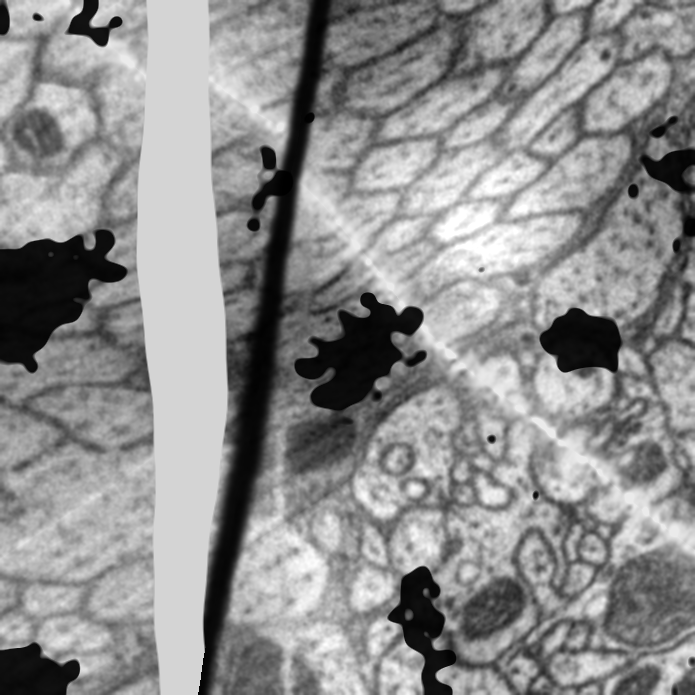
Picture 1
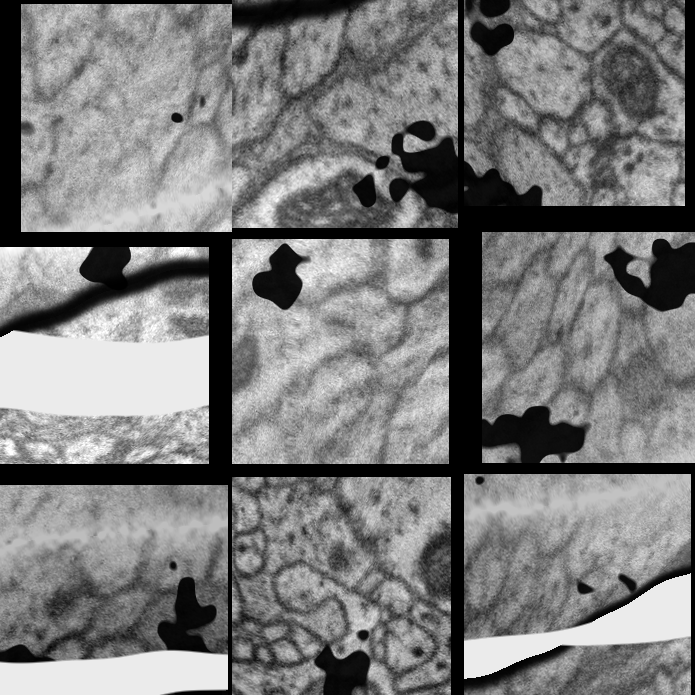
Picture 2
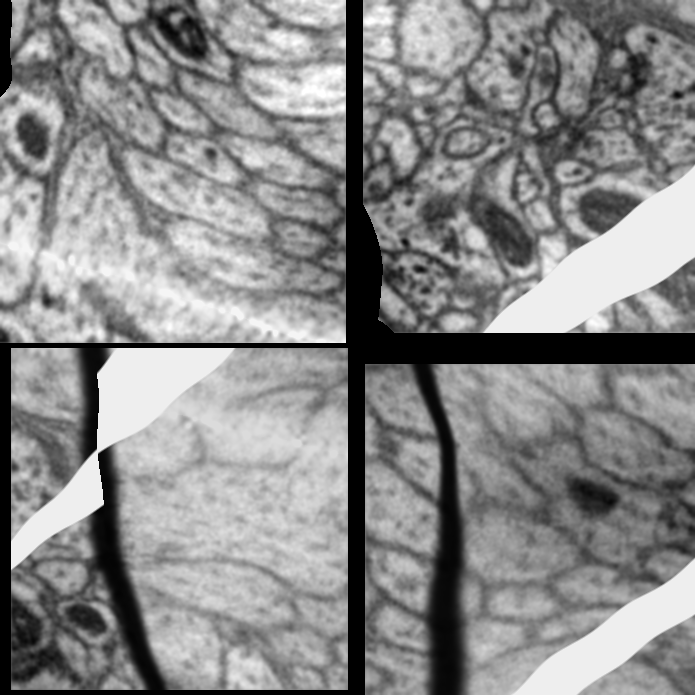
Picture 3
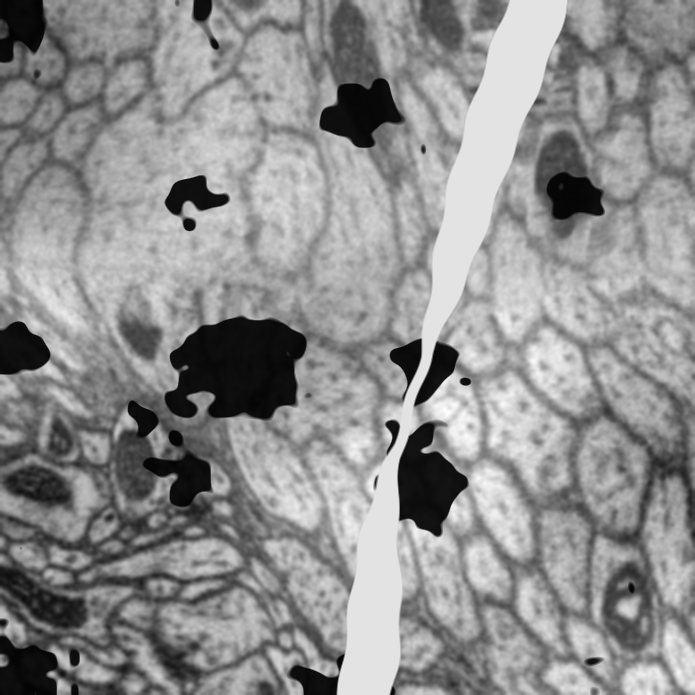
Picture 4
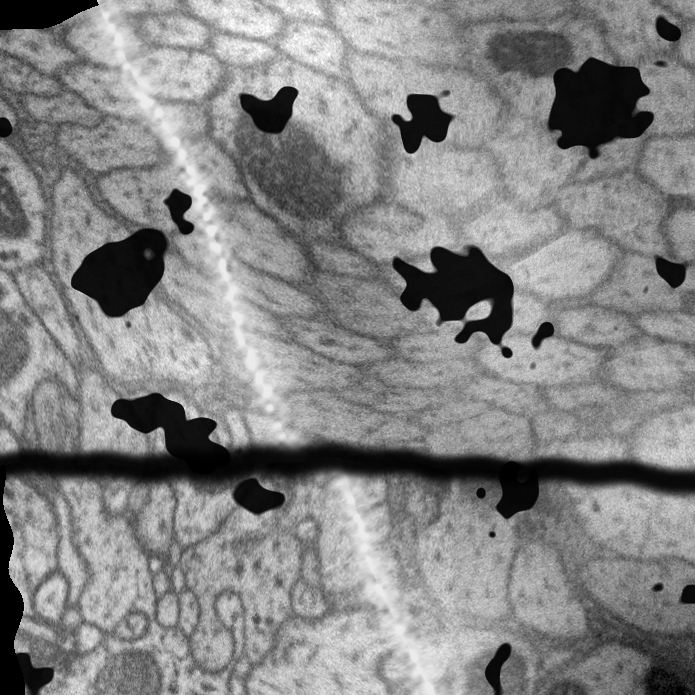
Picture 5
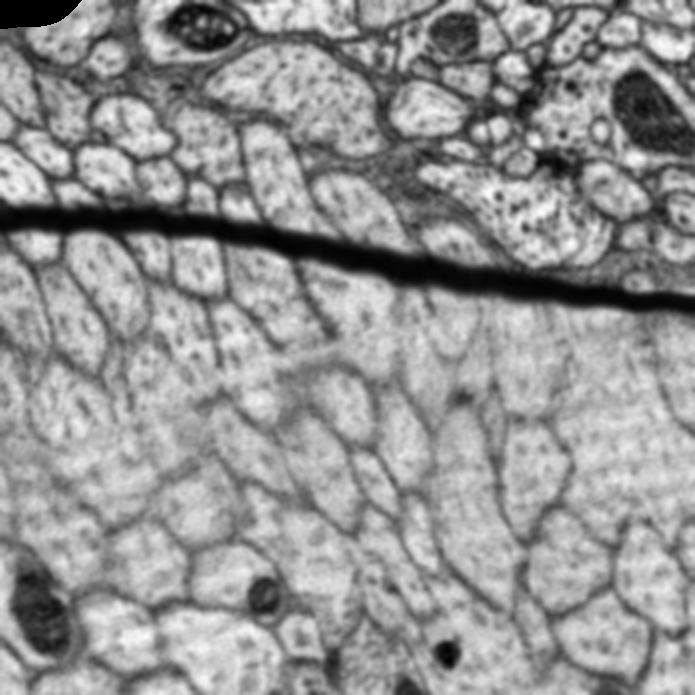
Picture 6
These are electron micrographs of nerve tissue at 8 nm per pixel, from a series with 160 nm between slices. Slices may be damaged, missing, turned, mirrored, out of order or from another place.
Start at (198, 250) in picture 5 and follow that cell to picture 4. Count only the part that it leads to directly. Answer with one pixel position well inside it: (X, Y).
(588, 648)

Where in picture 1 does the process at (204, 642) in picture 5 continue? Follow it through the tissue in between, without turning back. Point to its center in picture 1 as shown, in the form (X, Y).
(486, 619)

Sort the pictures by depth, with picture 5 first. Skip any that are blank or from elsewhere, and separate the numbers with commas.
5, 2, 1, 6, 3, 4

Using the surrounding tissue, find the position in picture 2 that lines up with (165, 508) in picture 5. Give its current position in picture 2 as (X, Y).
(639, 150)

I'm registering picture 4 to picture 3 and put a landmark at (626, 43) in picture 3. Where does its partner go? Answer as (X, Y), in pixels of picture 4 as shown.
(235, 503)

